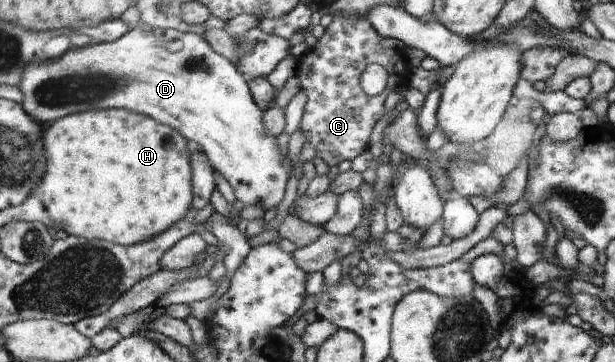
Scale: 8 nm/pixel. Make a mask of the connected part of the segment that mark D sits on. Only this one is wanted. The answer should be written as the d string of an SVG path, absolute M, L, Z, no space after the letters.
M140 22L113 42L69 50L60 59L28 65L18 87L25 98L21 104L35 120L41 120L41 124L53 122L65 114L105 108L127 108L153 117L176 129L189 142L197 142L212 168L229 182L236 200L244 206L259 204L266 212L283 200L289 176L275 138L263 128L263 112L253 104L251 86L235 64L197 33L158 29Z

